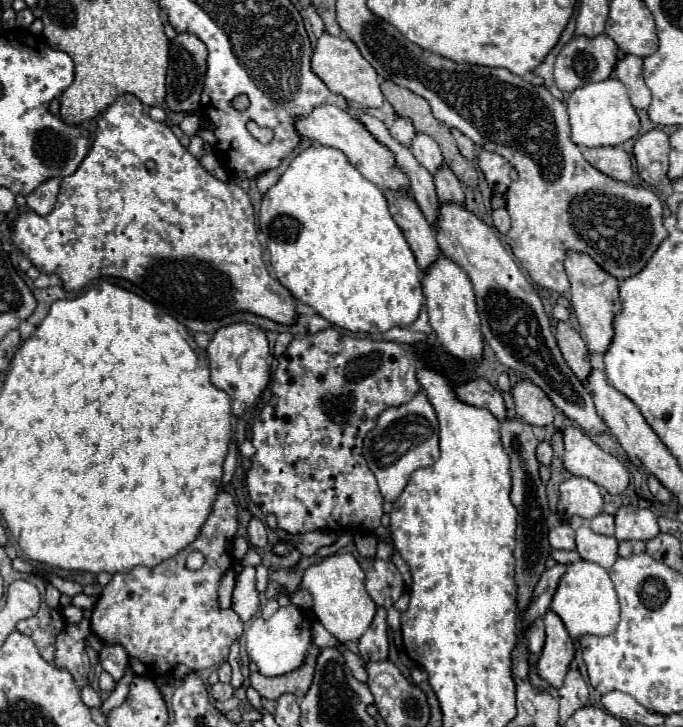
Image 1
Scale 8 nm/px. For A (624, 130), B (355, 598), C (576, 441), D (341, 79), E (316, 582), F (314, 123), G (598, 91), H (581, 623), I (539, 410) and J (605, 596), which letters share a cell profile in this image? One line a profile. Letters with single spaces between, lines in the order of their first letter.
A G
B E
C
D
F
H J
I

